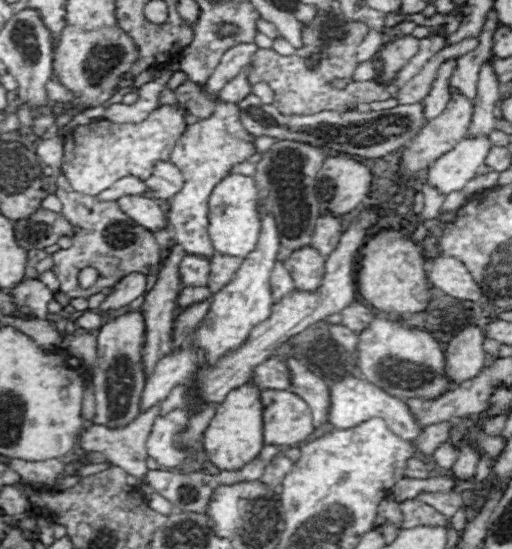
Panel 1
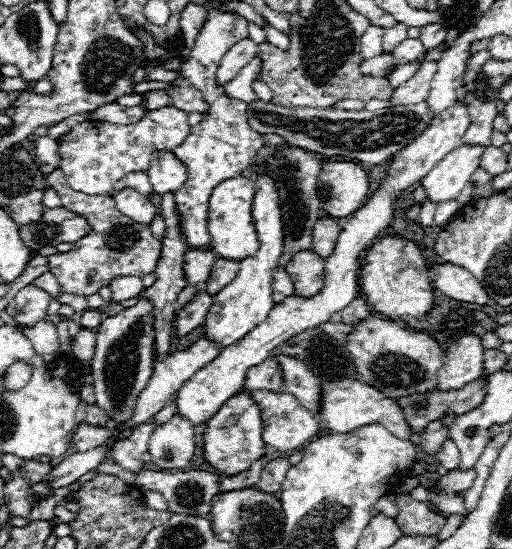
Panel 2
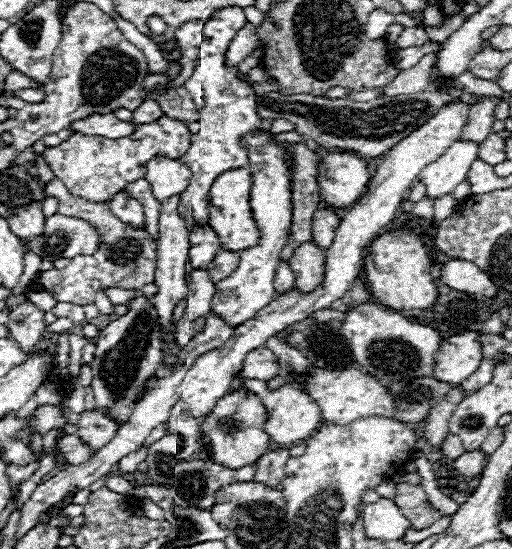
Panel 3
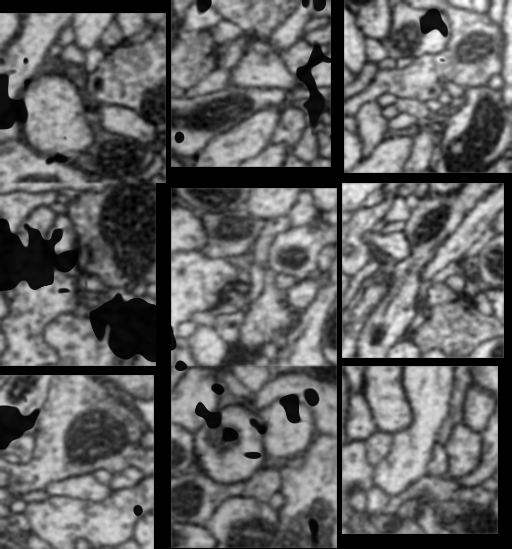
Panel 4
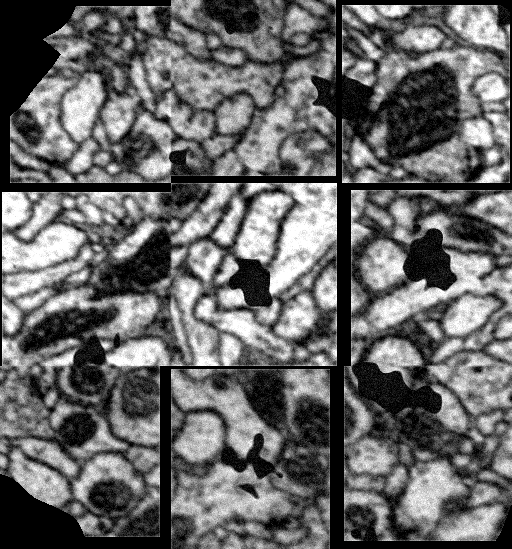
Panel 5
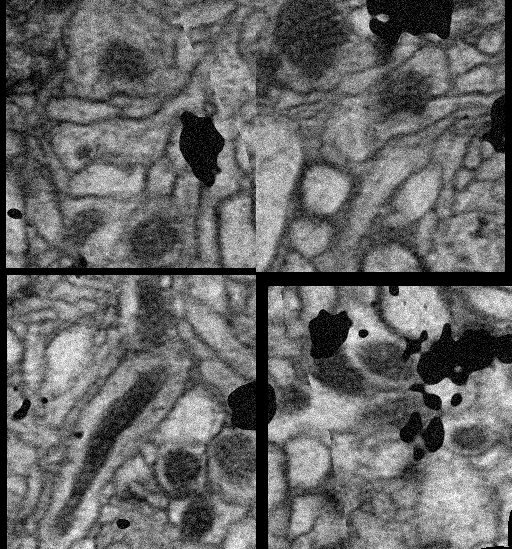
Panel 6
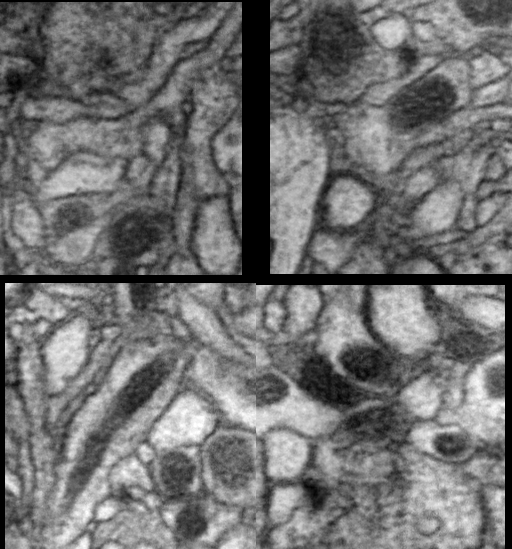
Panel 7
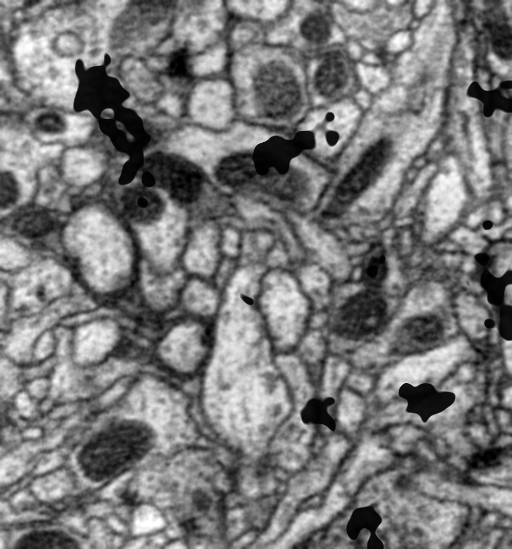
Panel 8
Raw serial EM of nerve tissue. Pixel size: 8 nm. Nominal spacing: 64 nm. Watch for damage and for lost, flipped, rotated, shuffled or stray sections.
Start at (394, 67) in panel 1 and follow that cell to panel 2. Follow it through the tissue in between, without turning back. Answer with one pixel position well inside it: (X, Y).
(408, 50)

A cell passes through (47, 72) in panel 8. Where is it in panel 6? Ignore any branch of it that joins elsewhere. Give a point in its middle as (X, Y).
(456, 508)

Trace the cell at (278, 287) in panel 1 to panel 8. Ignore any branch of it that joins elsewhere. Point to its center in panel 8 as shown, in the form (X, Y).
(230, 236)

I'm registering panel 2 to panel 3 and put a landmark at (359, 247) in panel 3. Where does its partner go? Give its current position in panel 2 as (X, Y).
(358, 259)

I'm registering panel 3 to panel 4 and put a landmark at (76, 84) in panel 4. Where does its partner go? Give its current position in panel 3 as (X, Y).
(424, 243)

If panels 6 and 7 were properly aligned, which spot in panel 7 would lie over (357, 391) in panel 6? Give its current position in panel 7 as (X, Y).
(342, 399)

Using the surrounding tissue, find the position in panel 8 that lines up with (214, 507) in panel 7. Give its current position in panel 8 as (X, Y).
(292, 48)

